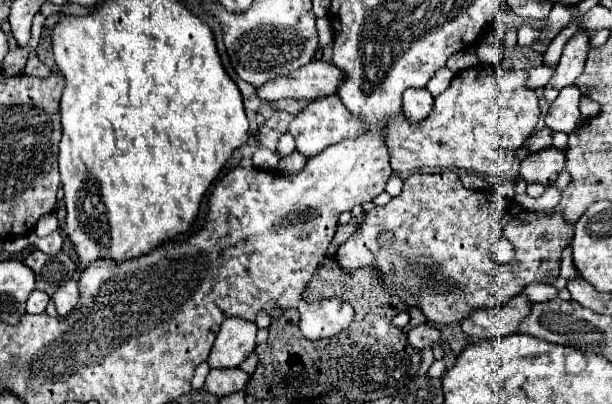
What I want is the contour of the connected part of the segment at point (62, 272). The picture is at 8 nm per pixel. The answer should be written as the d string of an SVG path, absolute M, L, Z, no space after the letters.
M35 250L25 258L25 264L31 266L37 276L37 290L47 292L49 296L53 296L61 284L71 280L77 270L75 262L63 252L59 252L57 256L47 256Z

